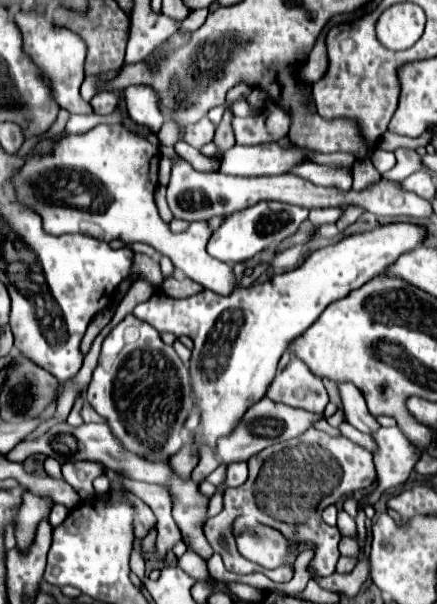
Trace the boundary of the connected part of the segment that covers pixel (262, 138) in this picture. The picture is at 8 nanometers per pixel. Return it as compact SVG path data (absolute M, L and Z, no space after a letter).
M285 111L263 113L257 119L233 117L231 129L237 145L261 145L267 141L279 141L289 133L291 119Z

